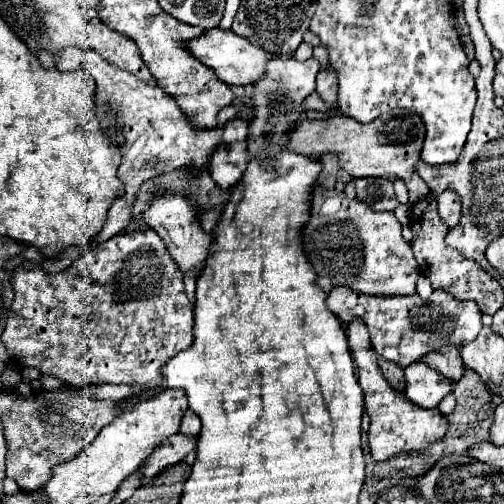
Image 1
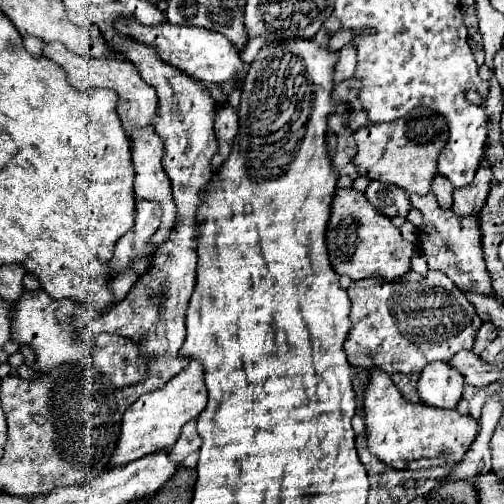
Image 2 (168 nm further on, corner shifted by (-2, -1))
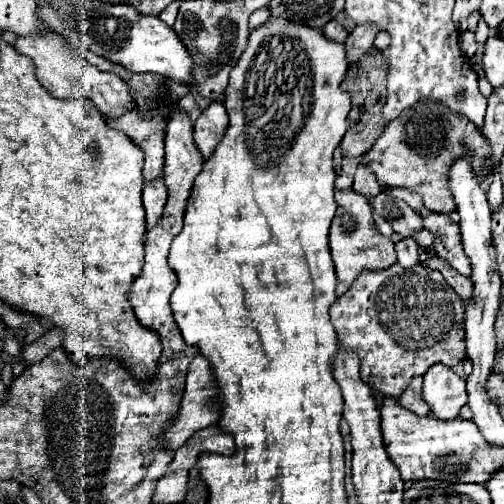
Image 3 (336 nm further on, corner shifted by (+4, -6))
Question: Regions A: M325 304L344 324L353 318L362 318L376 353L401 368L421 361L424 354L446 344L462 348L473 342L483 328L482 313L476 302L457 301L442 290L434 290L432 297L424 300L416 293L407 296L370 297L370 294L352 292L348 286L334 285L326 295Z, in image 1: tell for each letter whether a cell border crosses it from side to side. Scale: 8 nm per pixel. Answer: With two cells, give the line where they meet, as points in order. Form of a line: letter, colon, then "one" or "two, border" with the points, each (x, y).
A: one

